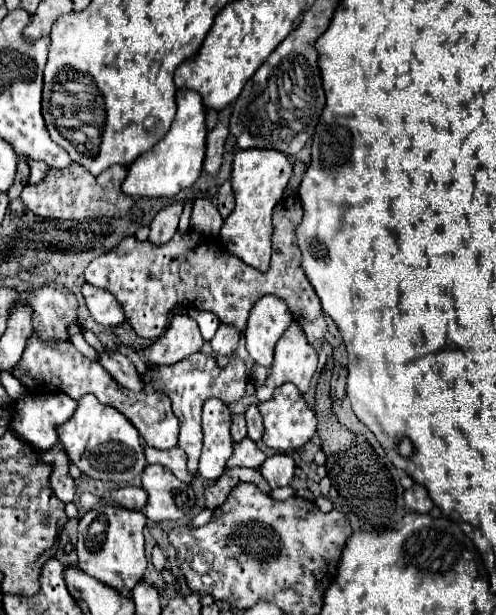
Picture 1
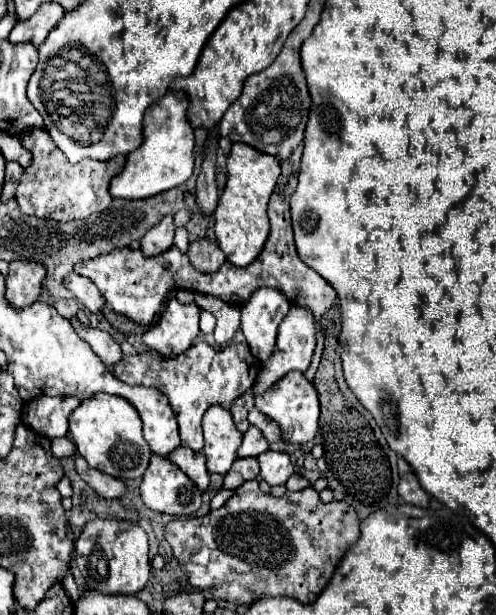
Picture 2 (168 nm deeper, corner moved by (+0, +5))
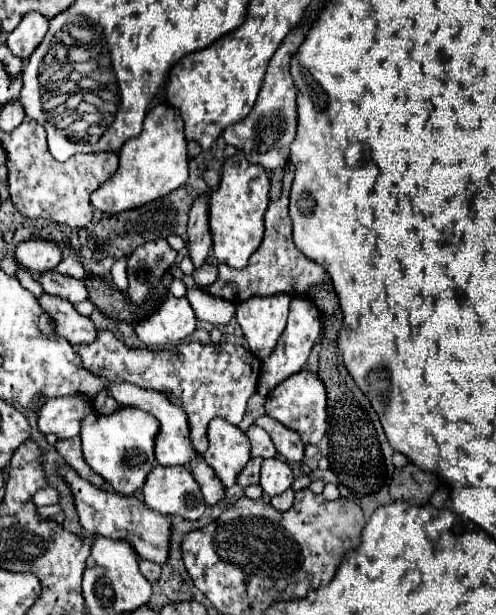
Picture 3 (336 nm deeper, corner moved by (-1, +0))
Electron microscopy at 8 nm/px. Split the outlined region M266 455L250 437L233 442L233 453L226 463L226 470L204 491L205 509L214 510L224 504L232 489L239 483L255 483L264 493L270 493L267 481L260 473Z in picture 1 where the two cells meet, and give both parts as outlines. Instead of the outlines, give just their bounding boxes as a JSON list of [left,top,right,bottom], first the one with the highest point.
[[226,436,266,469],[204,467,270,510]]

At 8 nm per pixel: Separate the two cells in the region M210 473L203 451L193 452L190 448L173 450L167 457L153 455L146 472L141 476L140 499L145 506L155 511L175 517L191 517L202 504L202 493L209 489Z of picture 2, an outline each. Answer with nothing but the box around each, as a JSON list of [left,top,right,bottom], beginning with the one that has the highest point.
[[167,445,211,491],[139,455,203,518]]

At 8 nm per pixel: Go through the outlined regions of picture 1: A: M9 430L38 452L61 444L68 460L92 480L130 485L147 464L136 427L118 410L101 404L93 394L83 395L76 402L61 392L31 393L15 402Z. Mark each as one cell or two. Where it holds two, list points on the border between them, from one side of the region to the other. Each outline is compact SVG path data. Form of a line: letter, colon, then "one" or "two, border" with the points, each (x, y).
A: two, border (77, 402), (75, 411), (57, 429), (59, 443)

